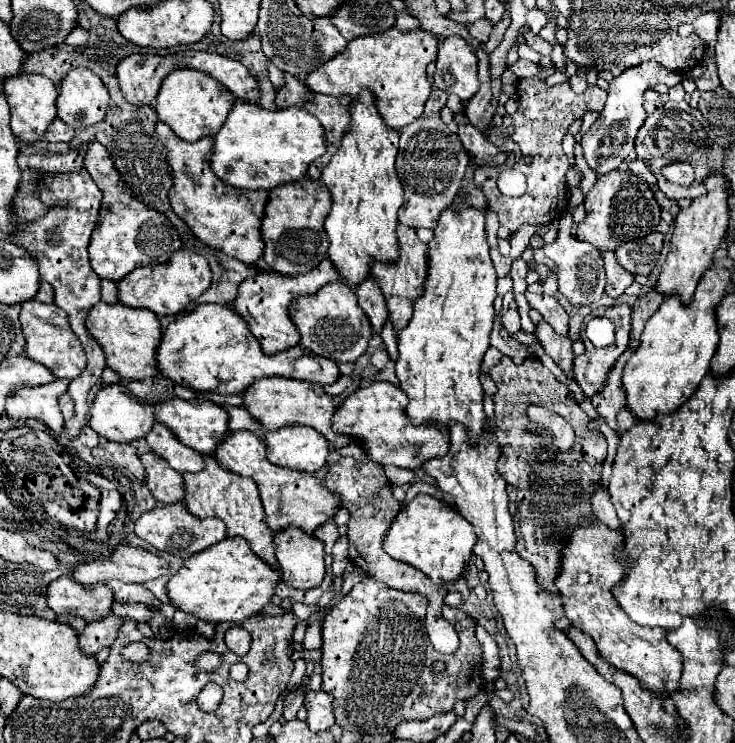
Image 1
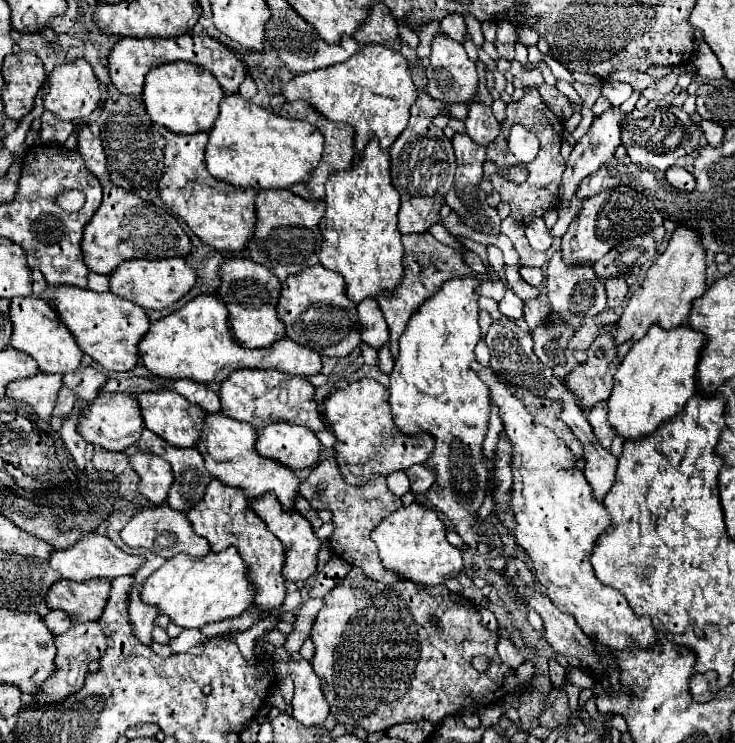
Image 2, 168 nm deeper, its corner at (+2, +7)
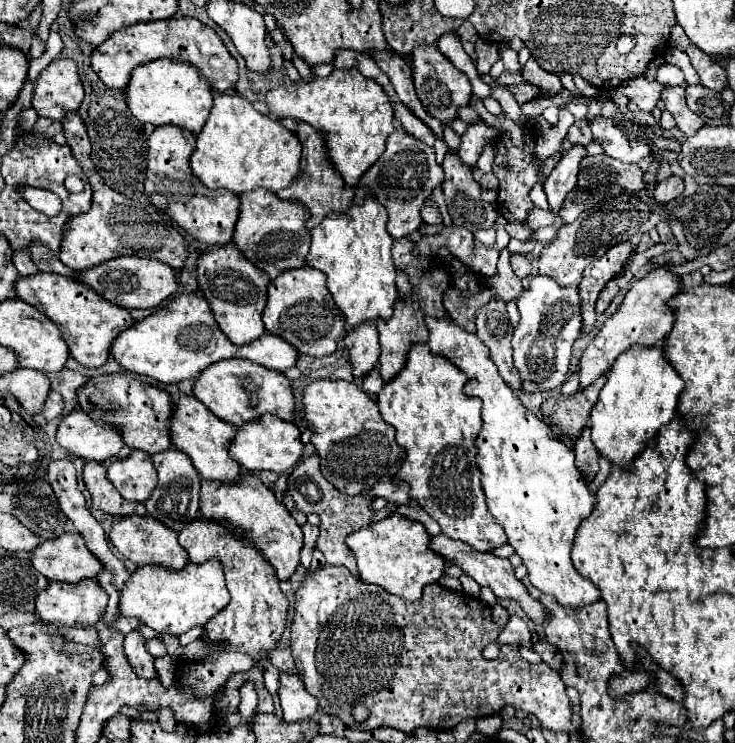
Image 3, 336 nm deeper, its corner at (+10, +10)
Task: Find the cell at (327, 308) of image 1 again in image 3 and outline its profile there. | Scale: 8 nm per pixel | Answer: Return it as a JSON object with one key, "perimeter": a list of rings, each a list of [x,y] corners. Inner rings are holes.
{"perimeter":[[[303,266],[297,270],[285,270],[279,274],[267,290],[267,306],[263,310],[263,322],[267,332],[281,336],[285,342],[293,344],[301,354],[309,356],[327,356],[339,348],[339,342],[345,338],[345,320],[335,306],[329,290],[327,276],[317,268]]]}

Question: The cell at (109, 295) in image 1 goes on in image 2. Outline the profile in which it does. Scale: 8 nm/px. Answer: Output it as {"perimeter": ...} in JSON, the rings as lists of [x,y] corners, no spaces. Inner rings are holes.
{"perimeter":[[[91,273],[91,275],[87,277],[87,285],[89,285],[89,289],[93,289],[93,291],[109,291],[107,275],[97,275],[97,273]]]}

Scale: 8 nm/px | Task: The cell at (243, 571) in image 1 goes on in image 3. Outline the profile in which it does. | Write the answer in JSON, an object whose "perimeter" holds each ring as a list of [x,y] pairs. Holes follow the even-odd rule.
{"perimeter":[[[219,560],[205,564],[187,564],[181,570],[165,570],[165,566],[139,566],[121,590],[119,610],[123,616],[141,618],[157,632],[181,636],[193,626],[205,626],[219,610],[229,604],[223,566]]]}

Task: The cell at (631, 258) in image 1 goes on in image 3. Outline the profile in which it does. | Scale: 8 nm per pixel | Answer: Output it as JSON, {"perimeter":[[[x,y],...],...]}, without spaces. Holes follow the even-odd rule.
{"perimeter":[[[621,242],[609,248],[597,262],[593,262],[593,266],[589,266],[589,270],[585,270],[579,284],[579,294],[583,302],[583,332],[589,332],[595,326],[595,302],[599,298],[599,292],[611,278],[615,278],[623,270],[631,252],[633,244]]]}

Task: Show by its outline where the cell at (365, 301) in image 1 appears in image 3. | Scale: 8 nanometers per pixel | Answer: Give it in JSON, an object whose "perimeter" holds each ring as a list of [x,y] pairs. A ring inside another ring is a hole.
{"perimeter":[[[367,320],[361,322],[357,328],[347,332],[345,344],[351,354],[351,364],[353,364],[353,376],[361,378],[365,376],[371,368],[377,366],[379,360],[379,334],[375,322]]]}

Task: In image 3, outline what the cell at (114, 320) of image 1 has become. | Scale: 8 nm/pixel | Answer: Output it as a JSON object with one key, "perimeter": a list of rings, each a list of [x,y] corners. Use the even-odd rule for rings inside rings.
{"perimeter":[[[39,272],[33,278],[21,278],[15,284],[17,296],[27,304],[41,310],[49,320],[57,324],[63,334],[63,340],[69,346],[71,356],[83,366],[103,366],[109,360],[109,350],[113,340],[127,328],[135,324],[127,308],[113,306],[105,298],[97,298],[95,290],[89,290],[83,282],[71,280],[61,274]]]}

